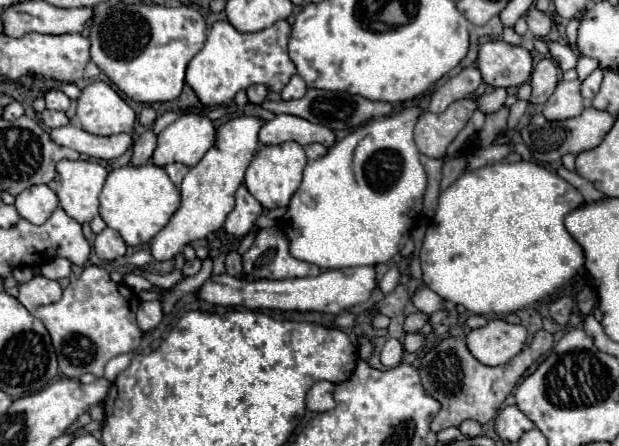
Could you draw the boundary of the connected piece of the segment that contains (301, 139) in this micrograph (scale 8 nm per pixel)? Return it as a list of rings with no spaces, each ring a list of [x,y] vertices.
[[[279,114],[273,120],[265,122],[259,130],[259,142],[265,146],[283,144],[289,140],[299,142],[301,146],[319,142],[331,148],[335,144],[335,134],[321,124],[313,124],[305,118],[291,116],[291,114]]]

